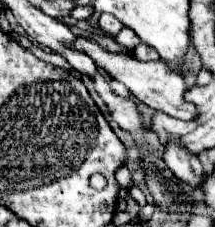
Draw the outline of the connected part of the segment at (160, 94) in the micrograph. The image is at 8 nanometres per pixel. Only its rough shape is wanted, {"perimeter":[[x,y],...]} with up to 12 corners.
{"perimeter":[[77,37],[71,47],[141,103],[195,117],[183,79],[163,59],[143,63]]}

